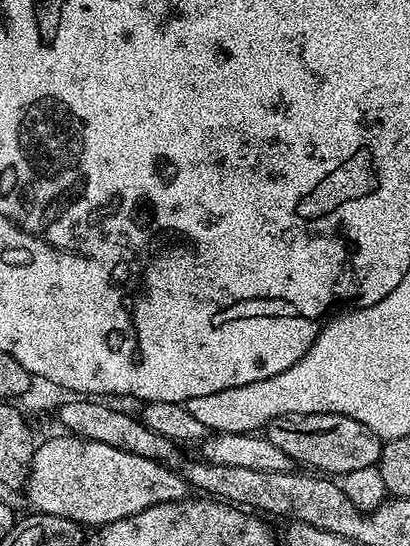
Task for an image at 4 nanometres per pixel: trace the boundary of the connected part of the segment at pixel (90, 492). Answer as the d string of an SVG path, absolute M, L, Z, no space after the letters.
M63 437L67 438L51 438L43 443L40 441L32 457L25 493L27 492L28 500L36 506L34 509L40 514L65 517L84 528L98 528L133 516L137 512L145 512L145 508L153 508L166 502L180 502L181 499L188 497L188 484L182 473L176 469L149 460L145 456L125 452L121 448L113 448L109 444L90 442L88 438Z

